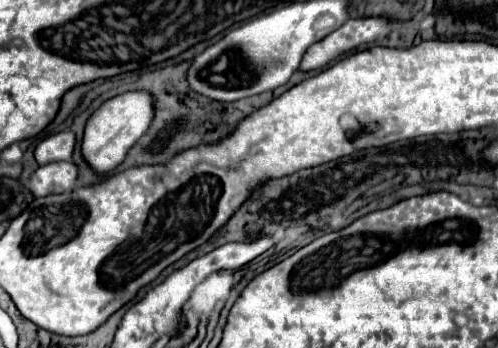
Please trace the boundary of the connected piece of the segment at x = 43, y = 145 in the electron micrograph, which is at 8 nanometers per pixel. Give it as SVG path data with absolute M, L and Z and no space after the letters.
M61 130L57 134L47 136L41 140L35 148L35 160L37 164L49 164L59 160L71 160L75 146L75 134L71 130Z

